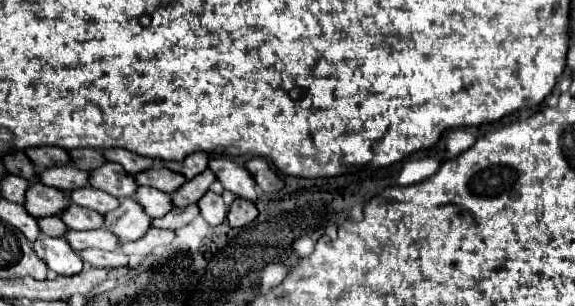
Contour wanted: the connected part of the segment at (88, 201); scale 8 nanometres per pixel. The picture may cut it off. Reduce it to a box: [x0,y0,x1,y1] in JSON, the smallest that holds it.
[69,187,119,215]

